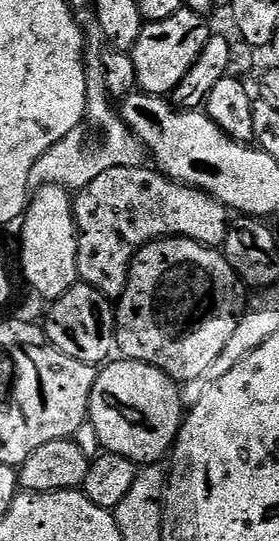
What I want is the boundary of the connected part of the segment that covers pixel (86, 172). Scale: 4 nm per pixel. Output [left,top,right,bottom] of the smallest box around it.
[29,16,148,192]

